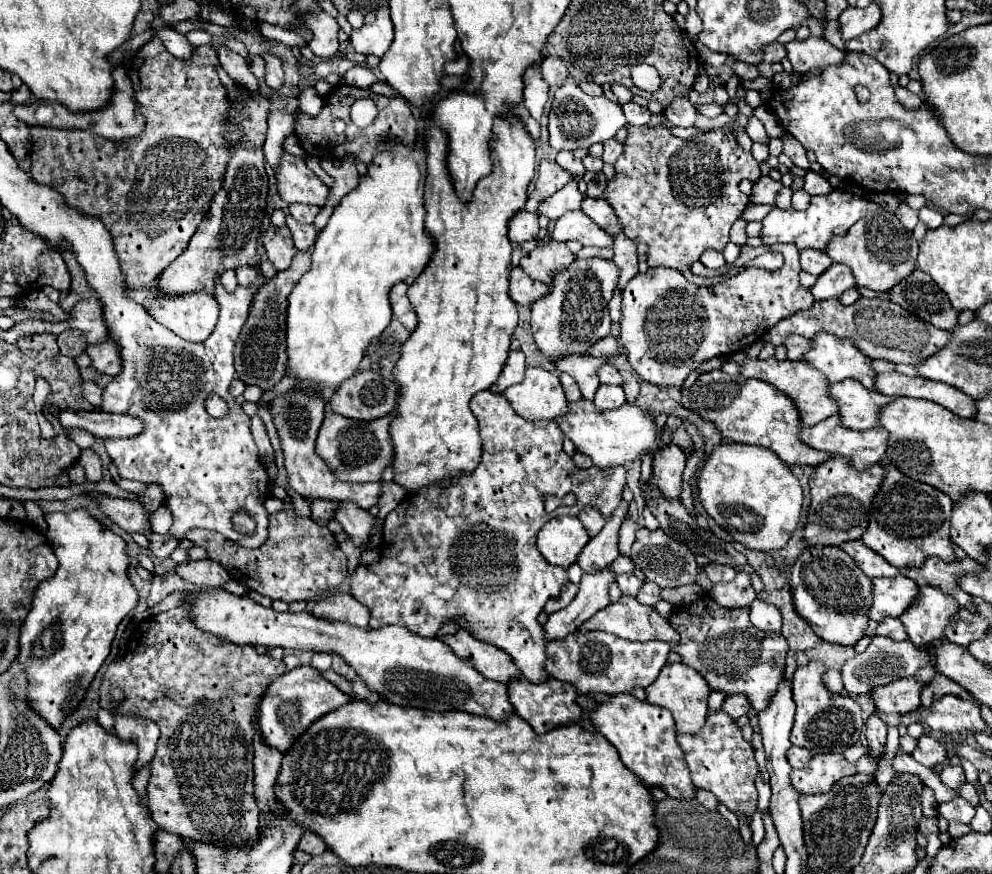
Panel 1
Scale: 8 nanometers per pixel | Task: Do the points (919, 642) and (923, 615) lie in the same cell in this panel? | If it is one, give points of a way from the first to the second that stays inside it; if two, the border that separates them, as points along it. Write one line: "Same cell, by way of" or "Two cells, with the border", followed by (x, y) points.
Same cell, by way of (916, 639)

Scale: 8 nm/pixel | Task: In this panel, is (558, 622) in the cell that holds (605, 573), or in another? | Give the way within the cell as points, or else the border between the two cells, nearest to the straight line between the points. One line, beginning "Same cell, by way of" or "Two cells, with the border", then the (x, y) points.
Same cell, by way of (582, 595), (566, 617), (558, 619)

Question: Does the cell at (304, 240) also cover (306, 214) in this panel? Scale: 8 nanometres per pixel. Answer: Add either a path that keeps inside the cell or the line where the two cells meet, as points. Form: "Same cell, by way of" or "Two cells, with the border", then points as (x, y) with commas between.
Two cells, with the border (289, 215), (292, 218), (294, 218), (294, 220), (297, 220), (300, 224), (313, 225)

